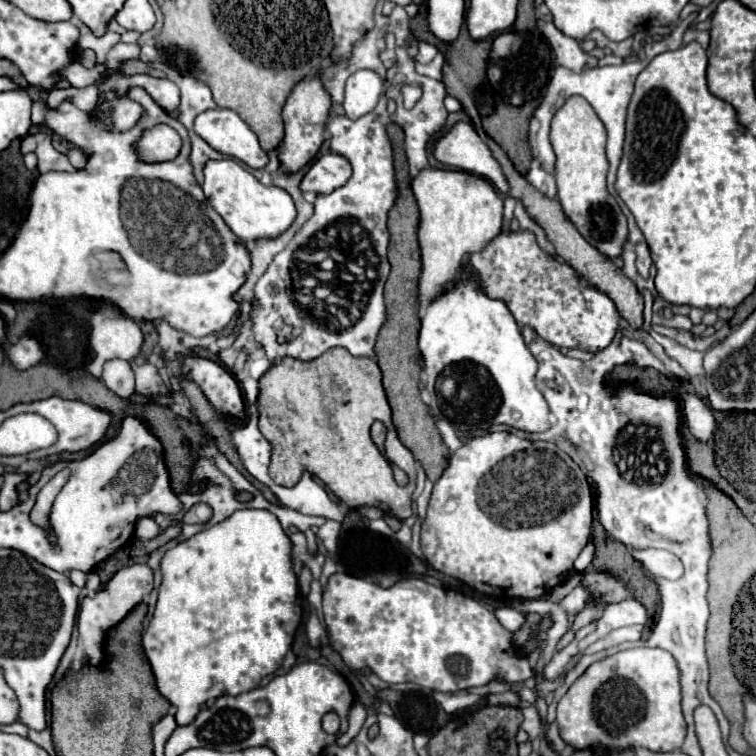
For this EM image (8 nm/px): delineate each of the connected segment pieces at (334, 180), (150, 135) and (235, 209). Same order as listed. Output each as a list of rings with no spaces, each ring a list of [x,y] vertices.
[[[325,153],[309,167],[309,171],[301,181],[301,189],[313,191],[317,195],[325,195],[345,185],[349,177],[351,177],[349,161],[345,161],[345,157],[337,153]]]
[[[157,125],[143,133],[139,151],[145,161],[169,161],[175,159],[181,149],[181,139],[169,125]]]
[[[211,159],[203,167],[203,193],[209,205],[223,217],[229,229],[241,239],[261,239],[281,235],[297,217],[291,195],[281,187],[265,187],[241,163],[233,159]]]

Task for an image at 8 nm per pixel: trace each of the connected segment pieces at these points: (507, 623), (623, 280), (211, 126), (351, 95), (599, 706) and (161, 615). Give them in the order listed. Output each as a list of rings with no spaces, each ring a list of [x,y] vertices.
[[[503,607],[503,609],[497,609],[495,611],[497,619],[501,621],[501,625],[507,629],[507,631],[517,631],[519,629],[519,623],[525,623],[525,615],[515,611],[513,607]]]
[[[489,139],[487,145],[491,147],[495,159],[501,163],[501,167],[503,167],[503,171],[505,171],[505,177],[509,179],[509,185],[511,185],[509,195],[521,199],[523,205],[527,207],[529,215],[531,215],[537,223],[541,223],[541,225],[545,227],[547,237],[549,237],[549,241],[555,245],[557,255],[559,255],[563,261],[567,261],[571,267],[575,267],[575,271],[577,271],[581,277],[585,277],[591,285],[595,285],[599,291],[607,293],[607,295],[613,299],[613,303],[617,305],[621,317],[627,319],[633,329],[641,329],[641,327],[643,327],[643,297],[641,297],[639,289],[633,285],[633,281],[629,281],[629,277],[625,277],[619,267],[615,267],[603,253],[599,253],[595,247],[591,247],[591,245],[581,237],[581,233],[575,229],[575,225],[565,217],[565,213],[563,213],[563,209],[561,209],[561,203],[559,203],[557,199],[545,197],[539,189],[535,189],[535,187],[513,167],[513,163],[511,163],[509,157],[507,157],[507,153],[505,153],[493,139]]]
[[[217,107],[203,111],[195,119],[195,133],[213,149],[243,161],[251,169],[263,169],[269,161],[268,154],[259,145],[257,135],[231,109]]]
[[[349,79],[345,85],[345,101],[343,101],[343,111],[345,117],[349,119],[359,119],[365,113],[369,113],[377,105],[377,87],[371,83],[359,81],[359,79]]]
[[[639,647],[621,651],[603,661],[593,663],[565,693],[557,705],[557,725],[565,743],[575,749],[587,749],[591,745],[603,745],[607,749],[629,749],[645,747],[651,751],[673,751],[683,745],[687,725],[681,713],[681,673],[677,661],[665,649]]]
[[[243,509],[165,553],[161,573],[163,581],[157,607],[149,627],[143,631],[143,649],[161,695],[175,707],[177,725],[187,725],[195,719],[201,703],[221,695],[251,691],[281,665],[301,621],[301,597],[293,573],[293,545],[273,513]]]

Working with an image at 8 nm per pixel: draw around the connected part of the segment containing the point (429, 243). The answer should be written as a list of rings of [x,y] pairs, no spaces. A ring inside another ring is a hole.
[[[425,167],[413,179],[411,187],[421,211],[419,245],[423,271],[419,279],[419,299],[431,301],[443,289],[451,287],[451,283],[459,275],[461,259],[465,253],[481,251],[493,237],[501,233],[503,197],[483,177],[435,167]]]

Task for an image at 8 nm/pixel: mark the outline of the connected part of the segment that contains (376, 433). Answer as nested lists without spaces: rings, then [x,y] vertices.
[[[375,423],[373,427],[371,427],[371,437],[373,437],[373,441],[377,443],[377,447],[383,451],[383,443],[385,443],[385,435],[387,435],[387,429],[385,429],[385,425],[383,423]]]

